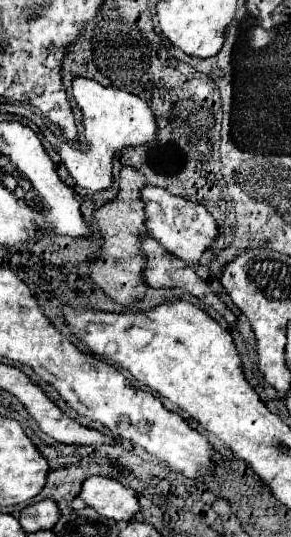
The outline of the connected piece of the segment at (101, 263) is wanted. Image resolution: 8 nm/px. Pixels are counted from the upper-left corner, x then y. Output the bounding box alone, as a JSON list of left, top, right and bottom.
[89,166,149,306]

